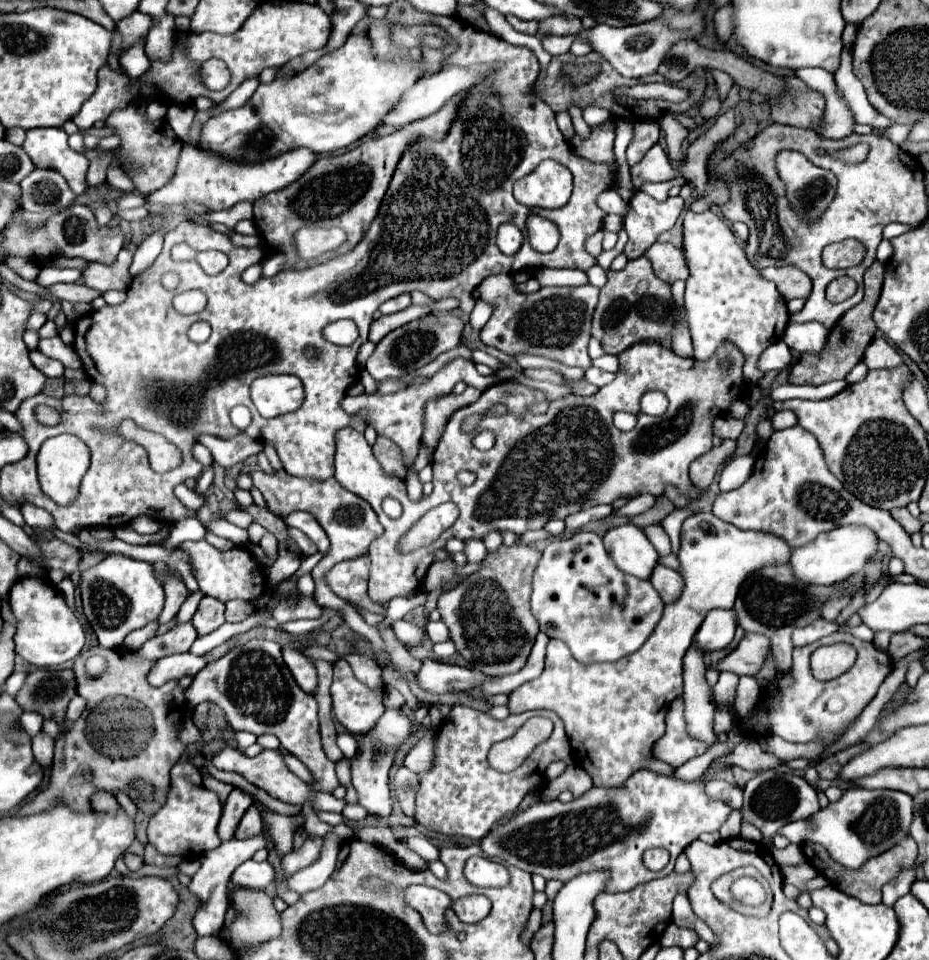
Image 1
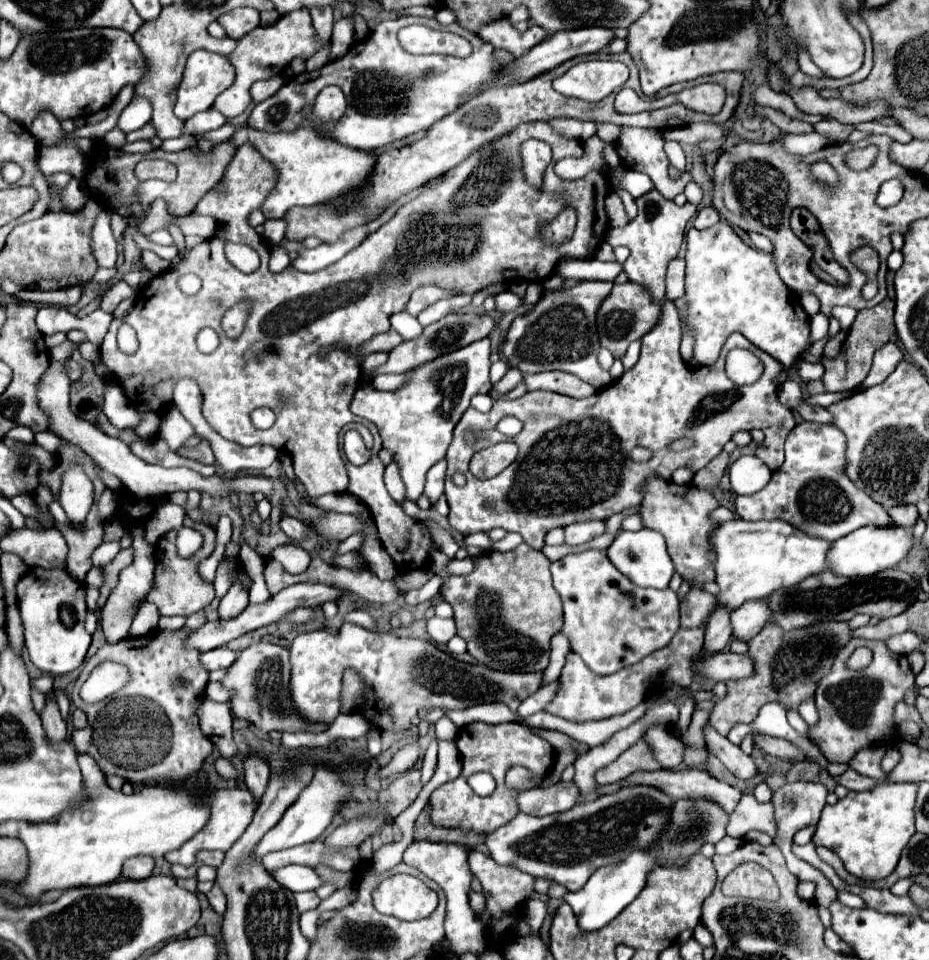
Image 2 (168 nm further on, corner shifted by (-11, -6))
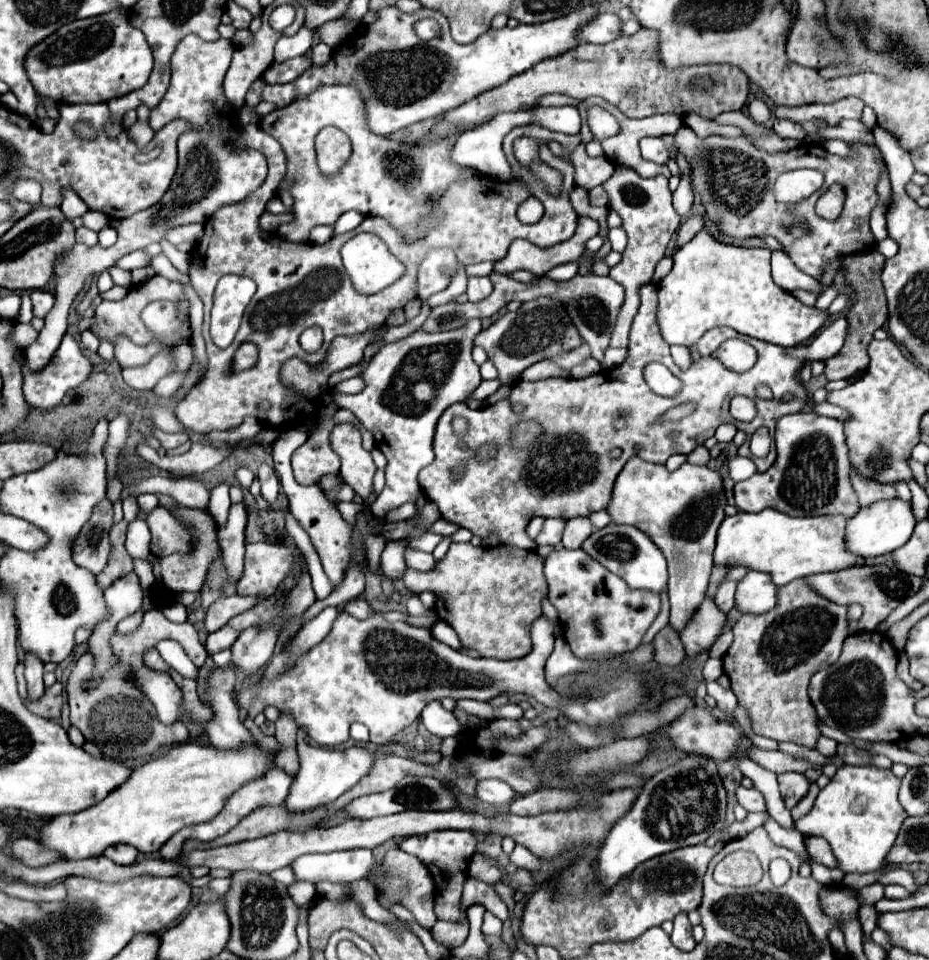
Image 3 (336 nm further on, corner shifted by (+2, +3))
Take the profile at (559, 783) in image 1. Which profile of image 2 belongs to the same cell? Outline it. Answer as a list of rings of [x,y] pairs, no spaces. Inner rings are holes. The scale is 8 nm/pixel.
[[[558,782],[550,788],[534,788],[522,792],[518,798],[520,810],[536,816],[546,816],[554,812],[564,812],[572,808],[578,800],[578,786],[576,782]]]

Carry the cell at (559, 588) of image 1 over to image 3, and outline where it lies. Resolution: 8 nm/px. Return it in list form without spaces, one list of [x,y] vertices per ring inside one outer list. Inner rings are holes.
[[[555,549],[545,561],[545,577],[549,583],[549,599],[559,611],[561,633],[579,659],[595,653],[625,653],[637,649],[661,607],[659,595],[631,589],[601,563],[595,563],[583,549]]]

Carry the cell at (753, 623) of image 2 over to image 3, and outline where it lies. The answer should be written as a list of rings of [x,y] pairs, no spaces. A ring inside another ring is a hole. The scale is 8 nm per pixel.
[[[751,571],[745,579],[739,581],[737,591],[737,609],[741,613],[759,615],[775,607],[777,603],[777,585],[771,575],[761,571]]]

